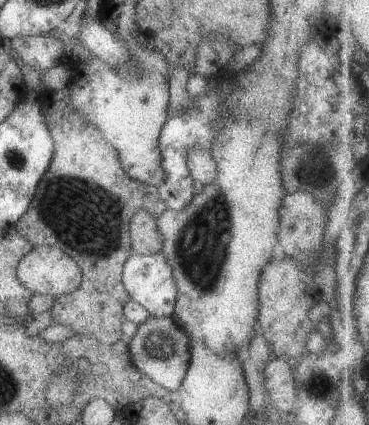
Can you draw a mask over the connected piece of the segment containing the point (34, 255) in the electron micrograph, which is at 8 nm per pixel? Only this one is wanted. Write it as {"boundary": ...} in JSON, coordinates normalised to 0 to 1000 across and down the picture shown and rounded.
{"boundary":[[[89,576],[43,628],[51,666],[87,692],[152,701],[206,682],[220,661],[209,619],[144,579]]]}

